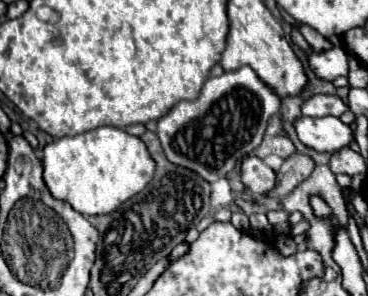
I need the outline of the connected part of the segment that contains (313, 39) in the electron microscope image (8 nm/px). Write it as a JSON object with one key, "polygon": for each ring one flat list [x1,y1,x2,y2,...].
{"polygon":[[297,24,297,30,305,36,305,40,309,42,309,46,313,48,313,50,317,50,317,52,321,52,321,50,327,50,327,48,331,48,331,44,317,32,317,30,313,30,313,28,309,28,307,24]]}

